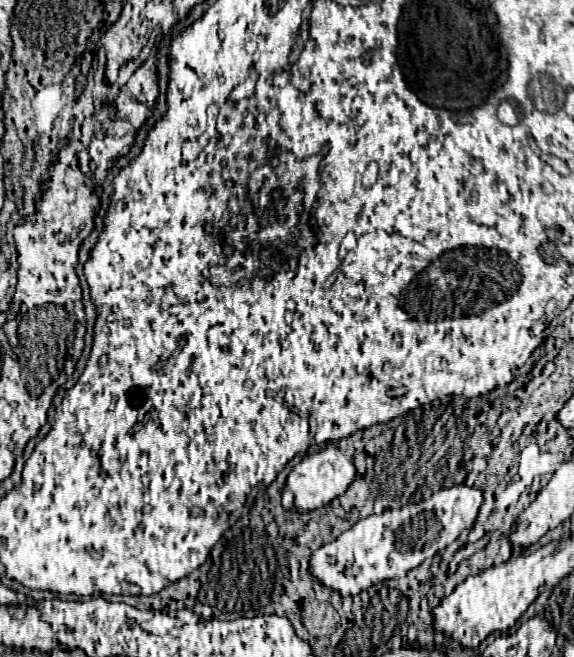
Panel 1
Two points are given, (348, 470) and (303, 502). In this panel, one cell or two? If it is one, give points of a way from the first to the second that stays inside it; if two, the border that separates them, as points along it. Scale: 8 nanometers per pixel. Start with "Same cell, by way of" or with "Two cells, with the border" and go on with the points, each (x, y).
Same cell, by way of (327, 491)

